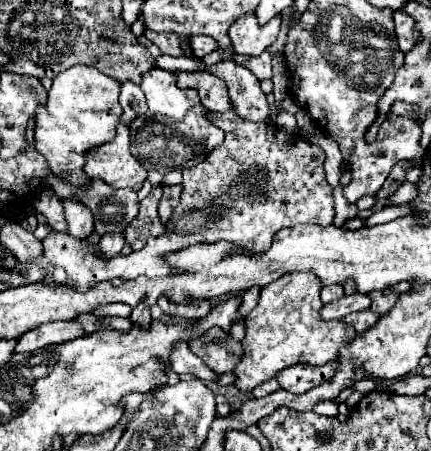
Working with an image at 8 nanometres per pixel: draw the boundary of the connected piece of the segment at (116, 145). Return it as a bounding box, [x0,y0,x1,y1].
[83,122,147,192]

